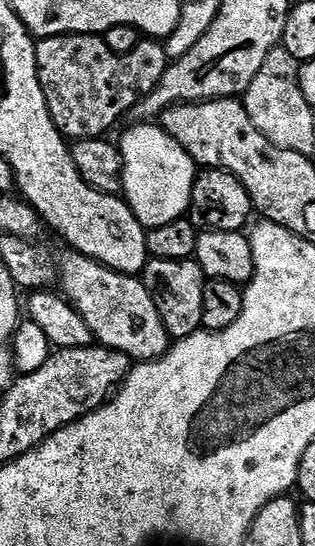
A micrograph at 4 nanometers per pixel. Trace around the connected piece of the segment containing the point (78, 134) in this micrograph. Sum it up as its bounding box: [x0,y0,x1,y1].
[36,32,170,140]

